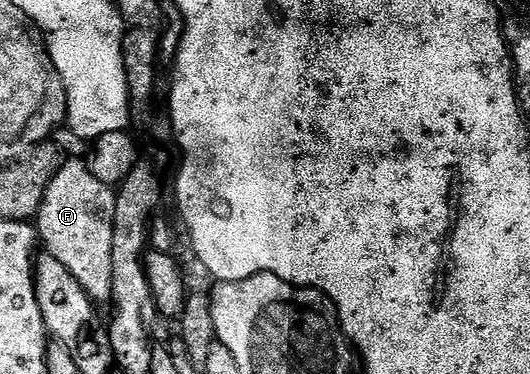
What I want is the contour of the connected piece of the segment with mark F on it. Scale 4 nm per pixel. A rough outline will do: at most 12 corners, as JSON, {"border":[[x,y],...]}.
{"border":[[63,159],[36,217],[95,302],[112,294],[116,192]]}

